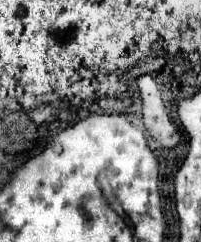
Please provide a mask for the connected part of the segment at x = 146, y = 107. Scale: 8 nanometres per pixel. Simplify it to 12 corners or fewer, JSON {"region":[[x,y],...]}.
{"region":[[139,76],[143,124],[157,144],[175,148],[181,134],[153,76]]}

